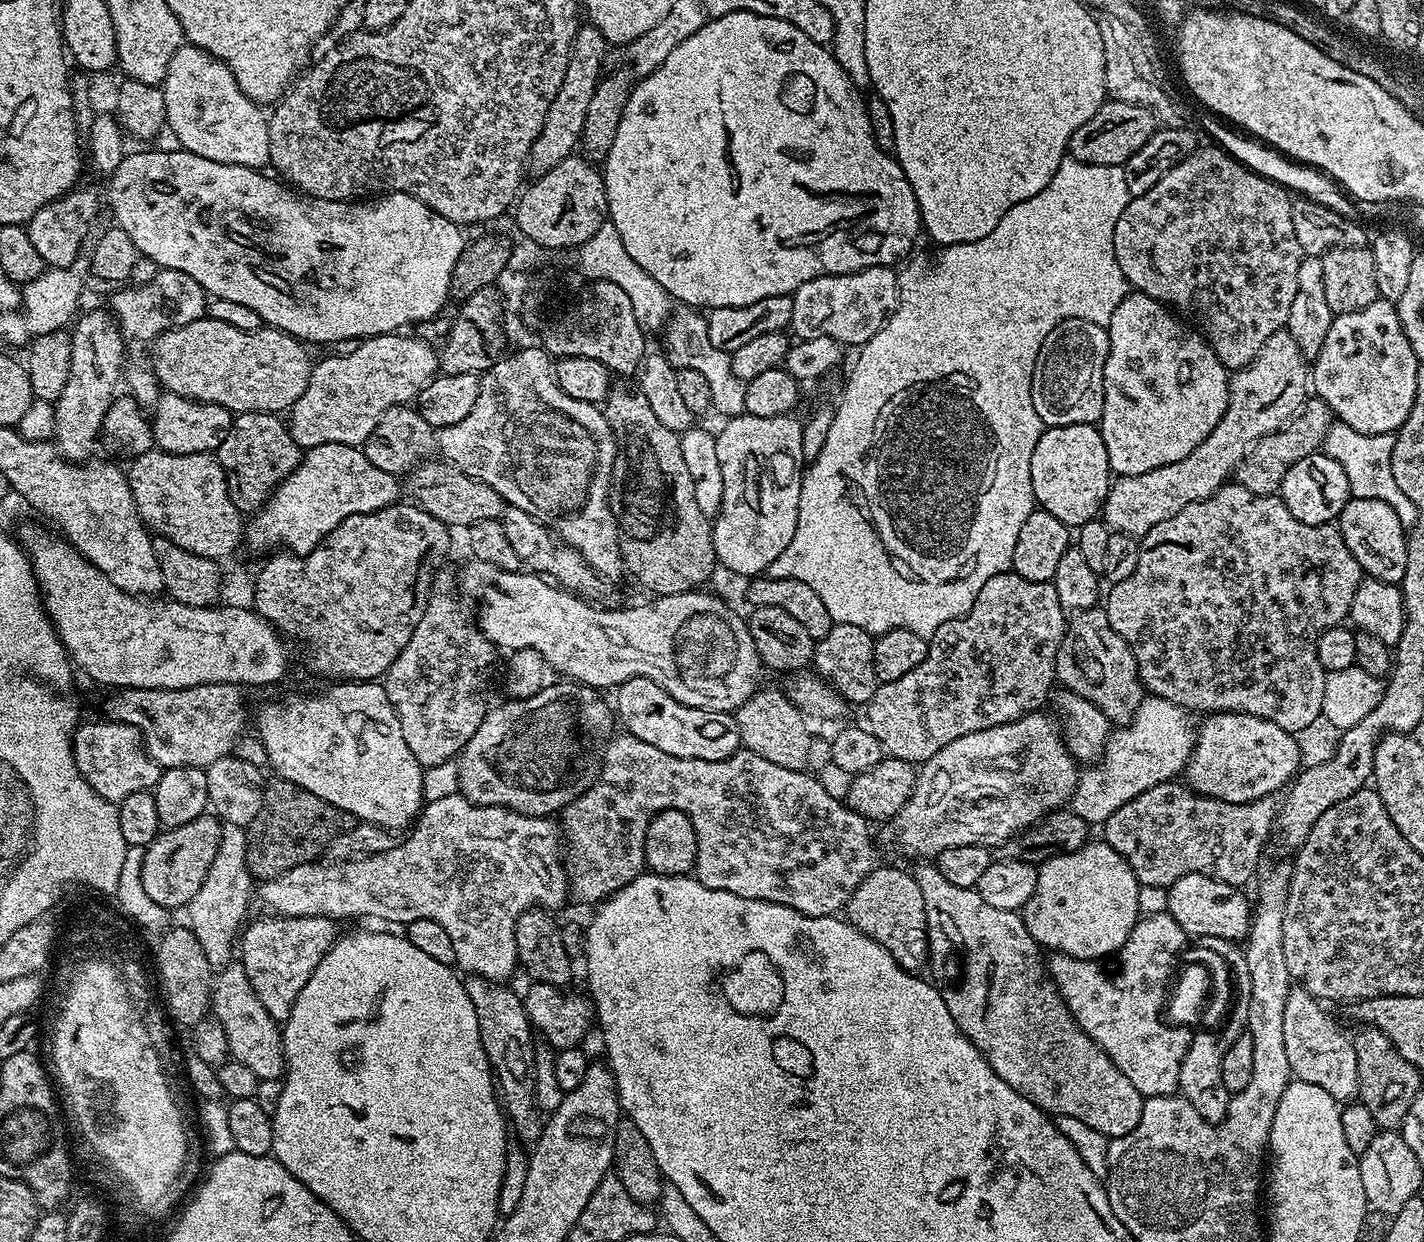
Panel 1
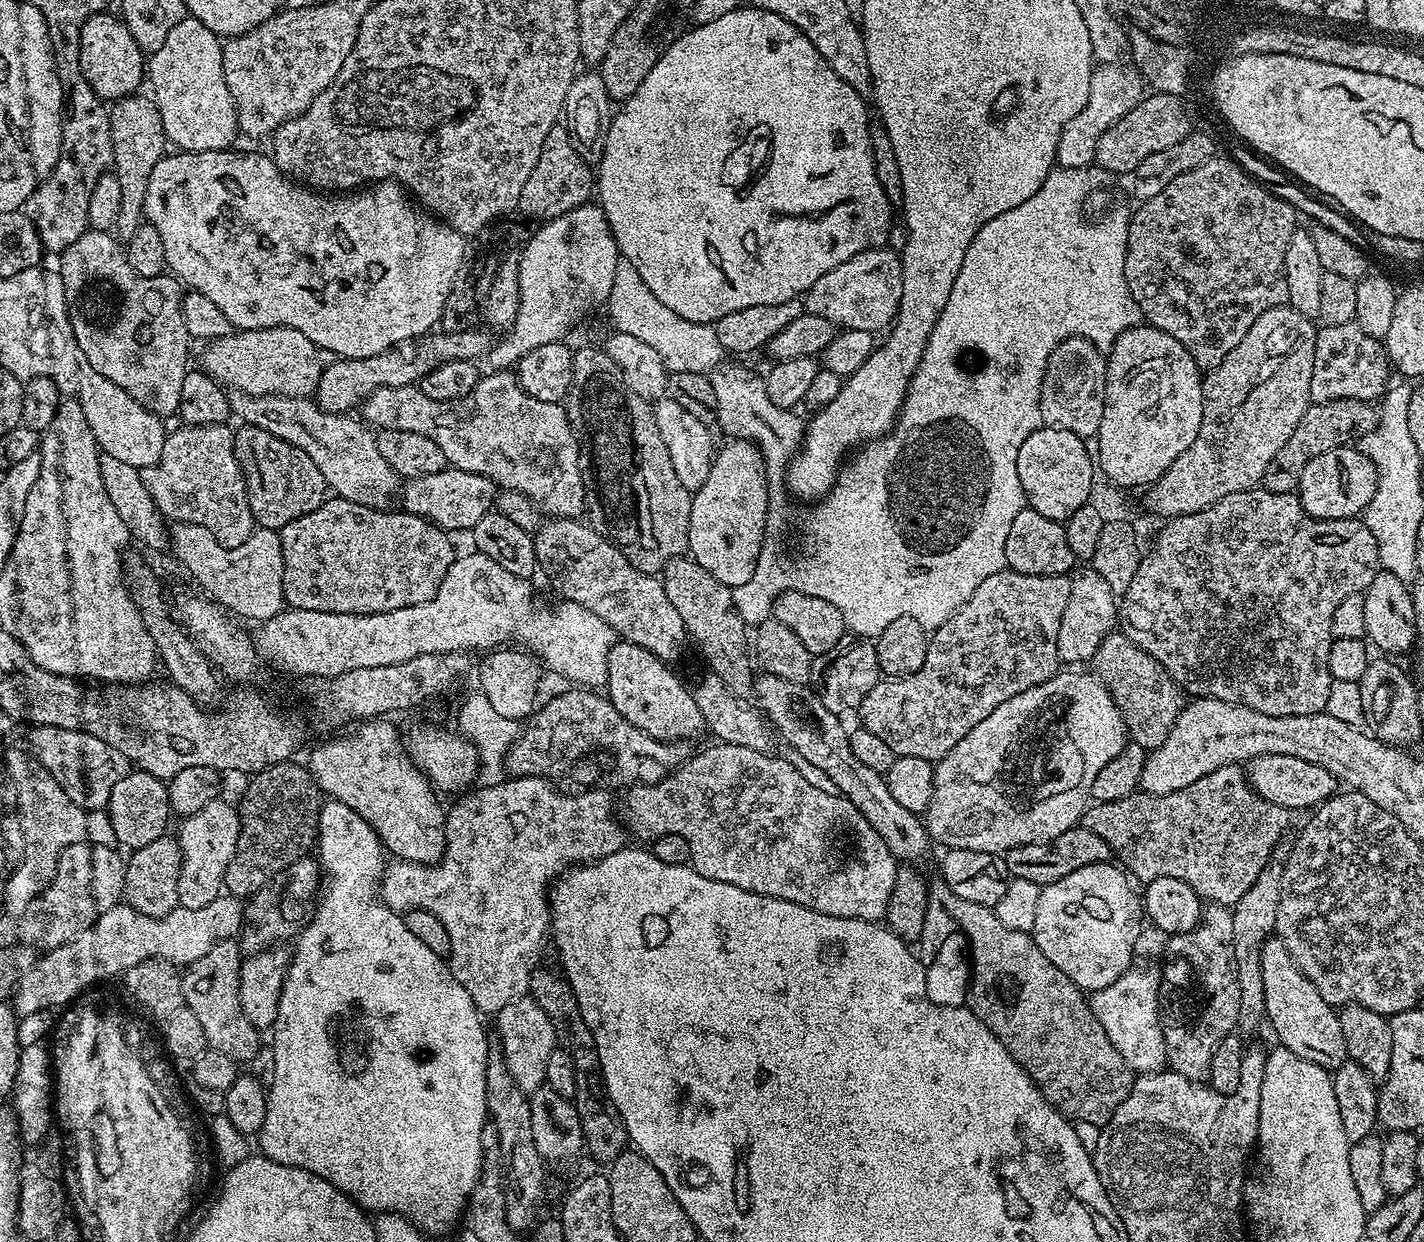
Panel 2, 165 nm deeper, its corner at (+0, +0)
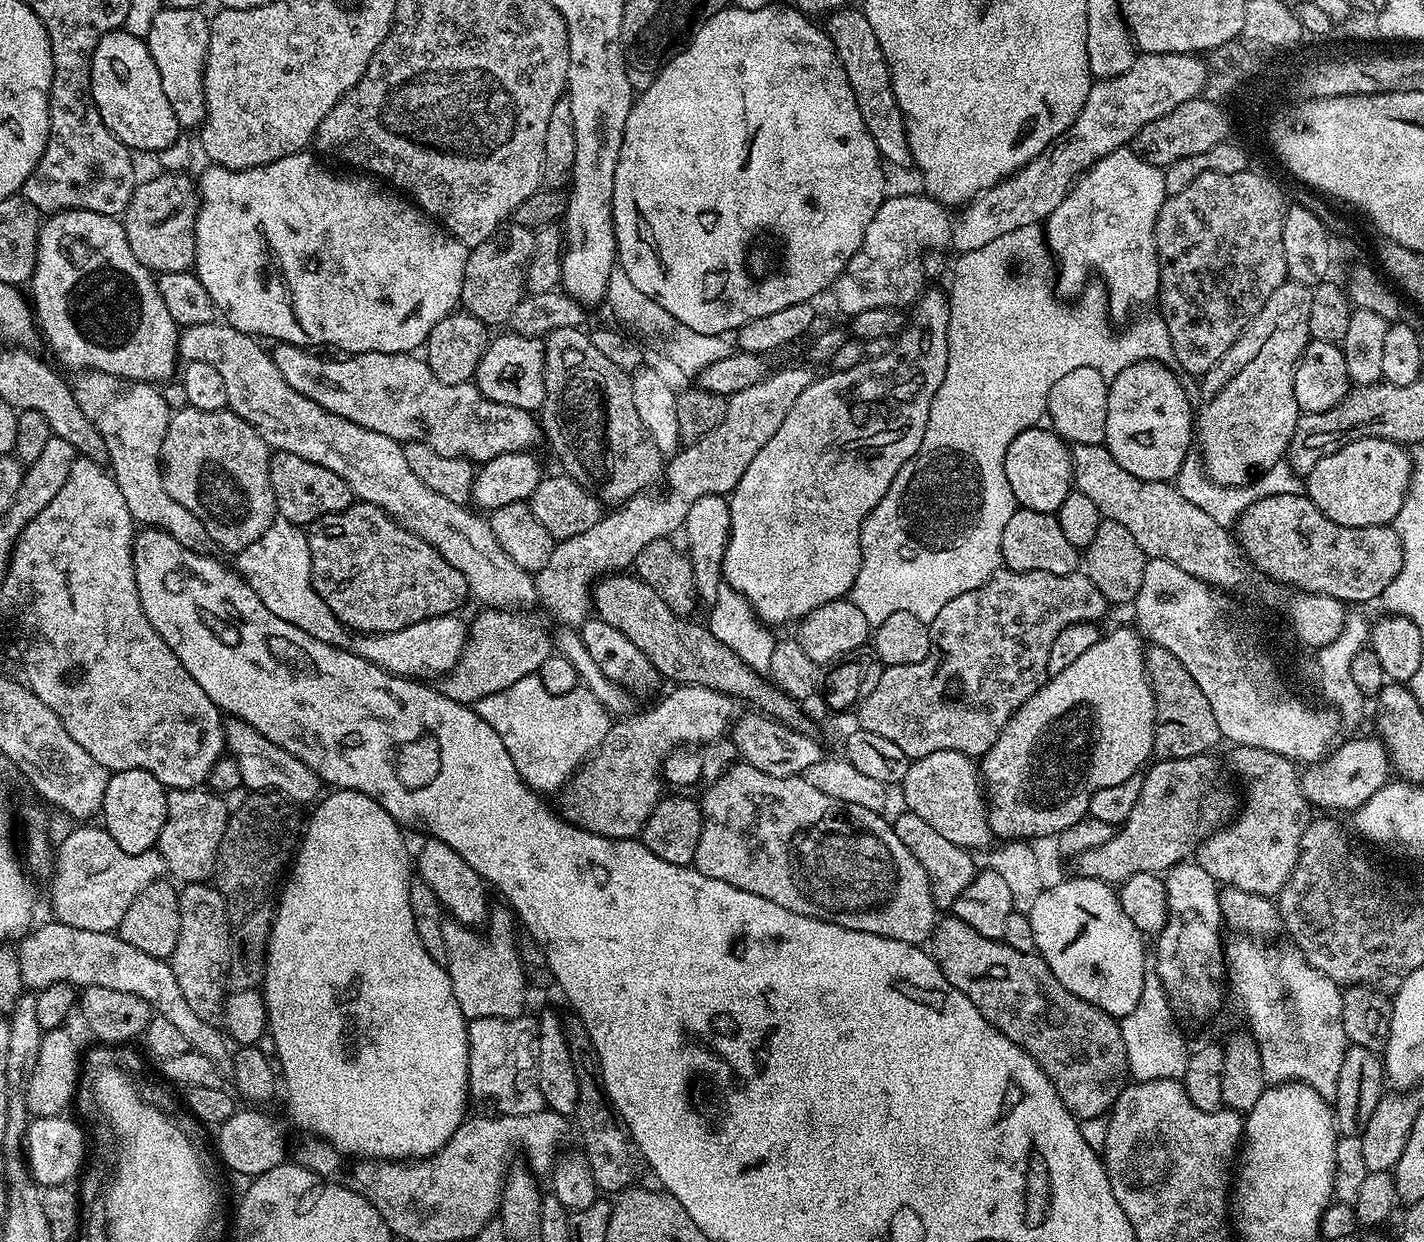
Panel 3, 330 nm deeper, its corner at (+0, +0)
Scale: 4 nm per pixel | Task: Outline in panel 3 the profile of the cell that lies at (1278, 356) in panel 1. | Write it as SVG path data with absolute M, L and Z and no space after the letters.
M1285 282L1282 286L1278 286L1278 290L1274 290L1274 294L1270 294L1270 298L1266 298L1266 306L1262 306L1262 310L1258 310L1258 314L1251 320L1249 324L1244 327L1244 332L1242 335L1237 338L1234 342L1234 346L1230 346L1230 350L1226 350L1226 354L1223 358L1215 364L1214 367L1208 372L1205 372L1202 377L1202 383L1204 385L1200 388L1200 404L1195 405L1194 408L1194 436L1198 441L1198 448L1200 444L1200 452L1199 455L1202 457L1202 463L1204 465L1204 471L1208 473L1208 476L1211 480L1215 482L1215 484L1221 484L1222 486L1230 486L1231 488L1241 488L1243 484L1251 484L1255 481L1256 477L1260 475L1261 472L1265 472L1266 470L1270 470L1271 468L1275 468L1277 464L1281 463L1285 459L1288 443L1290 442L1290 438L1294 434L1294 426L1298 422L1298 418L1301 416L1300 407L1298 406L1298 402L1294 402L1294 370L1296 369L1296 363L1300 360L1300 355L1304 352L1304 347L1308 345L1310 339L1310 298L1312 297L1312 288L1307 284L1293 284L1291 282Z

